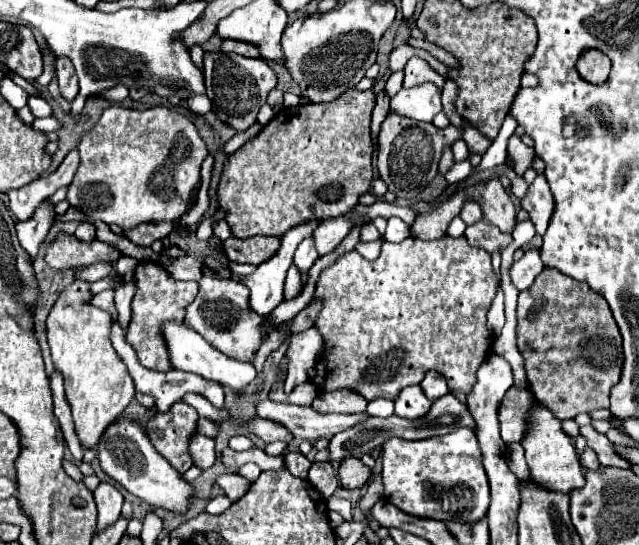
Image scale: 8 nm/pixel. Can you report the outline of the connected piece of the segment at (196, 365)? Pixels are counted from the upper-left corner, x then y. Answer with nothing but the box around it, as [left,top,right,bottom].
[162,322,257,400]

